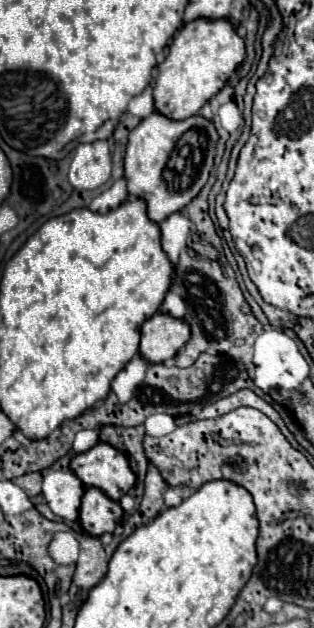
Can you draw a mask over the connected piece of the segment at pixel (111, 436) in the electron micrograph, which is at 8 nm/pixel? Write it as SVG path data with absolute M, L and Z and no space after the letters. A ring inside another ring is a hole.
M102 426L100 428L100 440L102 442L108 442L112 446L118 446L120 444L120 436L118 436L118 432L116 432L114 426Z

